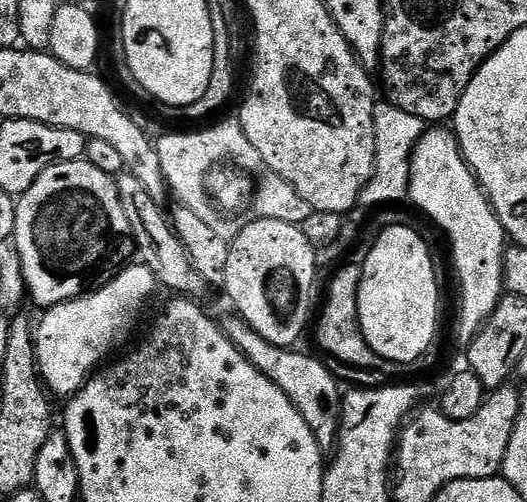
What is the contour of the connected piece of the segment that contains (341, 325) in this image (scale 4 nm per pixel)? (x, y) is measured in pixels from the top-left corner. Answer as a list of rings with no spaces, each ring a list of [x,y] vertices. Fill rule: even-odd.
[[[355,263],[355,265],[342,264],[337,274],[333,277],[333,282],[329,285],[329,294],[325,297],[325,306],[320,306],[319,316],[315,321],[315,329],[317,325],[317,345],[322,349],[322,354],[330,353],[337,361],[342,361],[345,365],[350,365],[353,369],[374,369],[377,373],[393,373],[398,372],[398,365],[393,361],[383,359],[380,355],[373,350],[367,343],[367,339],[363,335],[361,330],[361,324],[359,323],[359,283],[361,282],[361,265]]]

